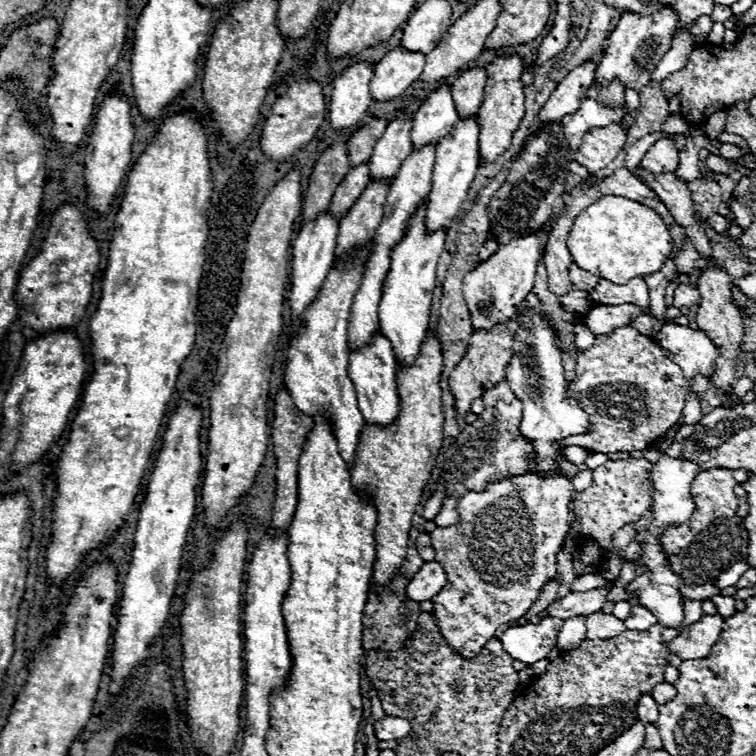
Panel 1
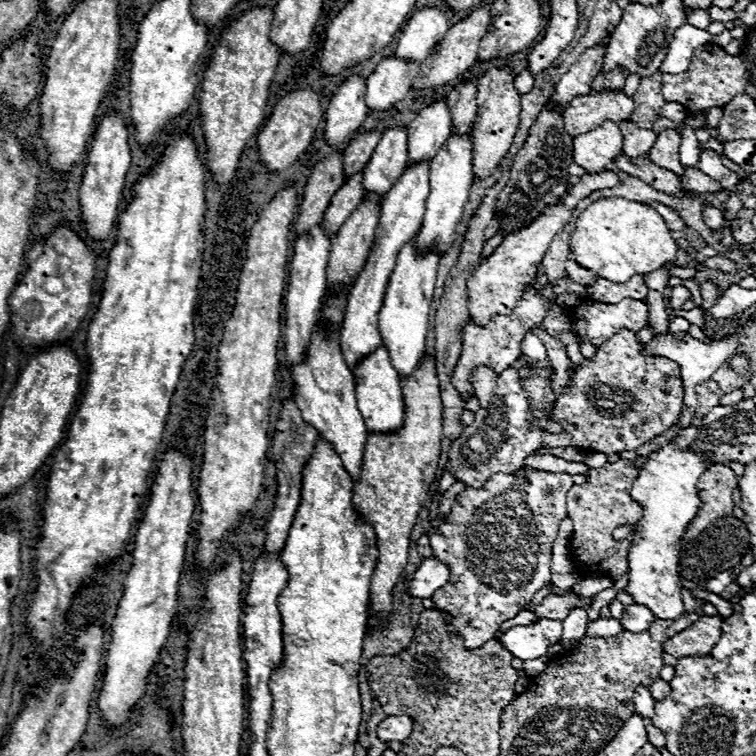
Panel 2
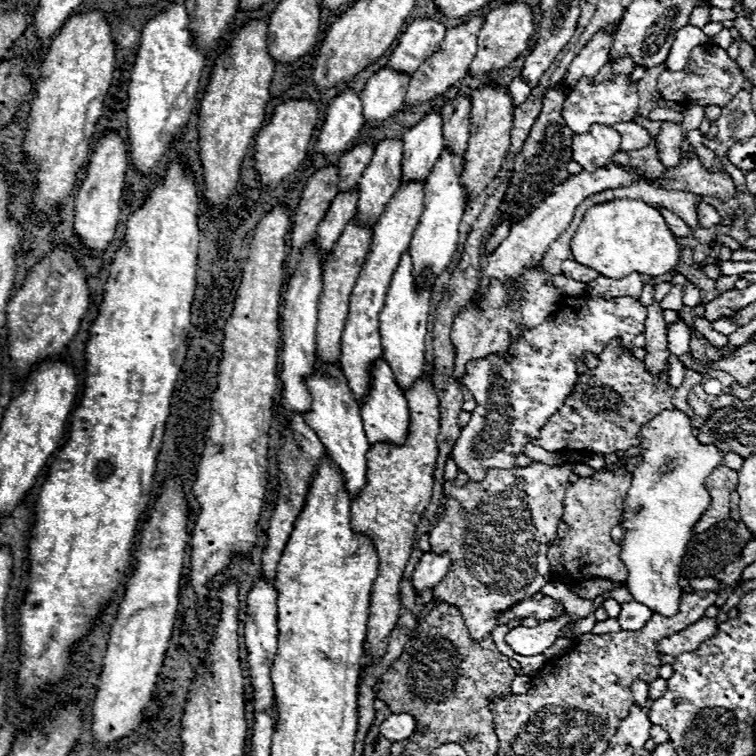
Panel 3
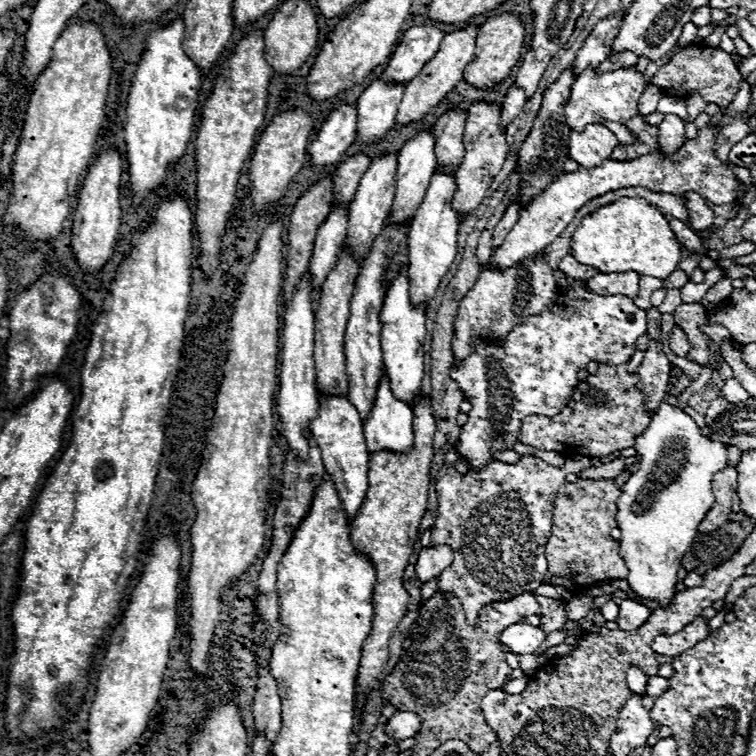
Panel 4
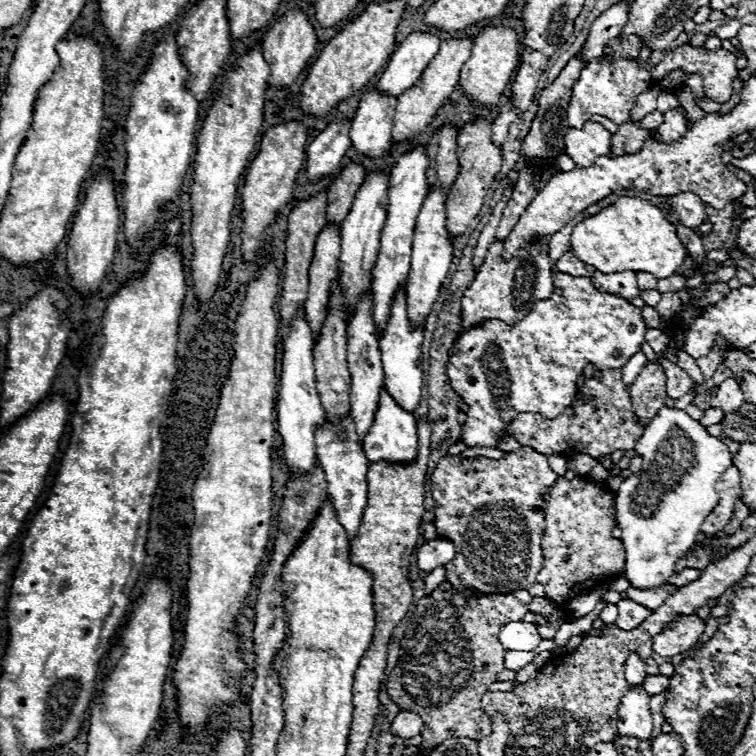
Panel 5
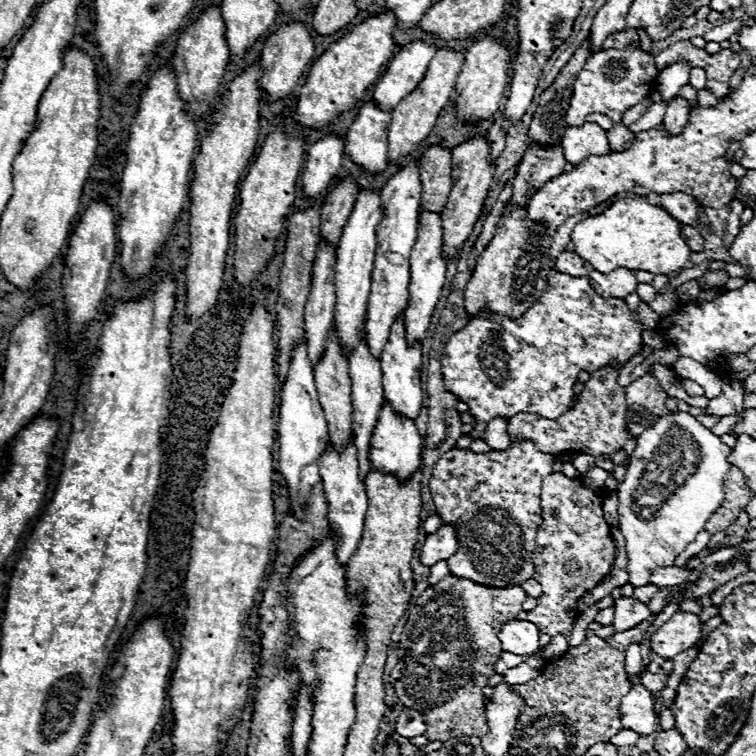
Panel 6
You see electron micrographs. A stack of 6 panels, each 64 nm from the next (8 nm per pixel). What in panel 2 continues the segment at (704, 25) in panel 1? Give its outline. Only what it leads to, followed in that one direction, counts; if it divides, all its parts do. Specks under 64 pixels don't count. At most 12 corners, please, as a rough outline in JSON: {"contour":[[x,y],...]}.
{"contour":[[690,12],[688,24],[706,30],[712,20],[708,12]]}

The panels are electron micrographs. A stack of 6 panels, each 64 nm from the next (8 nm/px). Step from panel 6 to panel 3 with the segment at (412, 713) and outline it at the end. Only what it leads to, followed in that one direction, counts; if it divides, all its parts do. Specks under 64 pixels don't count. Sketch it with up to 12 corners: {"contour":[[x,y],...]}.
{"contour":[[390,714],[380,734],[392,742],[406,740],[416,730],[412,714]]}

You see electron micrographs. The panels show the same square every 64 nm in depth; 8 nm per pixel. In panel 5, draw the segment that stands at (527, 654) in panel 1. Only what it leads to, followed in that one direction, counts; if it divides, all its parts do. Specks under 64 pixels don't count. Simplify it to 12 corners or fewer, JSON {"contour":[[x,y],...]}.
{"contour":[[508,622],[500,630],[504,650],[530,652],[540,644],[536,624]]}

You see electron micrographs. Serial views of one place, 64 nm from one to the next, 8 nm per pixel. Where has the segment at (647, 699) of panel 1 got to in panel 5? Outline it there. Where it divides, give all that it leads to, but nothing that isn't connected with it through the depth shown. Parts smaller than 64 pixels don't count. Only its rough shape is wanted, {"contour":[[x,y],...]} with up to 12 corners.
{"contour":[[636,652],[628,654],[626,680],[640,686],[646,678],[644,662]]}

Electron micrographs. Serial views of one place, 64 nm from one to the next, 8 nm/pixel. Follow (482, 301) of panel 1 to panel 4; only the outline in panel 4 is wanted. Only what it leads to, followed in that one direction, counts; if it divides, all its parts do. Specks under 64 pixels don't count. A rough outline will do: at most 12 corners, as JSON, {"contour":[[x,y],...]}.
{"contour":[[720,124],[672,156],[564,172],[520,214],[490,264],[542,252],[584,204],[618,188],[692,190],[716,206],[740,182],[714,152]]}

